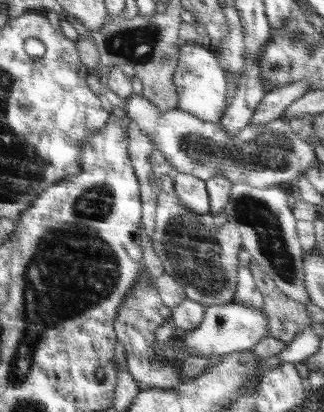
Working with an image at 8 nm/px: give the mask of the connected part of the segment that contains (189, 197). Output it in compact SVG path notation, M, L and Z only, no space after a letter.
M177 173L173 175L174 191L179 201L202 216L209 212L209 195L204 180L191 174Z

